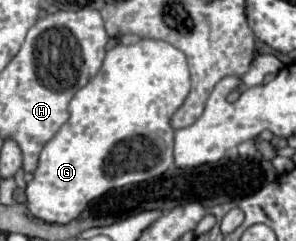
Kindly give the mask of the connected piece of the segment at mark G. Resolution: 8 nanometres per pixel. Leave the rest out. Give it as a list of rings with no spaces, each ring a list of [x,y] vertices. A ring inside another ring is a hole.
[[[143,38],[137,44],[117,44],[107,50],[101,70],[73,96],[69,102],[69,122],[43,146],[33,180],[27,184],[27,208],[33,216],[53,222],[69,224],[81,210],[101,194],[113,188],[145,182],[165,174],[173,162],[171,116],[181,108],[189,94],[189,66],[185,54],[165,40]]]

